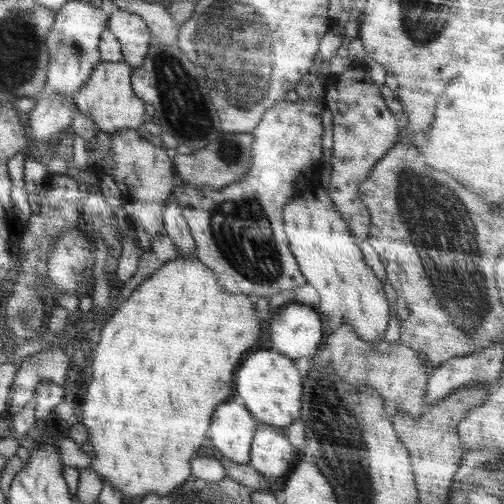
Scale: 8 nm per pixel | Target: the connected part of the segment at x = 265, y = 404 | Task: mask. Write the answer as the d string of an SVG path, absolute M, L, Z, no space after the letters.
M258 350L250 354L242 368L236 372L236 390L250 414L264 424L283 428L299 419L302 408L302 378L294 362L276 350Z

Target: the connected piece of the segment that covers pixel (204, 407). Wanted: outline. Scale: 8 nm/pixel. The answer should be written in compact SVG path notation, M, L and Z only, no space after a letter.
M178 256L174 260L165 262L135 289L130 294L130 298L114 310L112 316L97 328L101 337L96 348L94 348L92 366L88 366L89 372L84 385L82 402L80 403L80 420L86 430L90 432L90 445L94 444L94 452L96 452L96 455L91 457L92 470L99 474L101 480L106 478L116 490L120 490L123 494L123 500L126 501L131 500L130 498L134 498L134 496L145 497L154 493L158 496L166 496L192 477L192 456L196 454L196 448L200 448L202 442L206 440L206 430L210 426L212 412L220 402L224 402L232 396L234 370L240 364L244 352L248 352L260 336L260 322L256 318L254 304L248 300L248 296L244 296L244 294L226 294L220 288L214 272L210 268L206 268L197 257L187 259Z

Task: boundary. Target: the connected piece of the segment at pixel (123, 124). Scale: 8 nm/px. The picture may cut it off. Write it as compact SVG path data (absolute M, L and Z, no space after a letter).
M101 60L92 69L88 80L74 94L77 112L88 115L99 130L111 135L123 129L138 129L145 122L145 102L135 95L131 85L131 74L131 66L124 60L118 62Z

